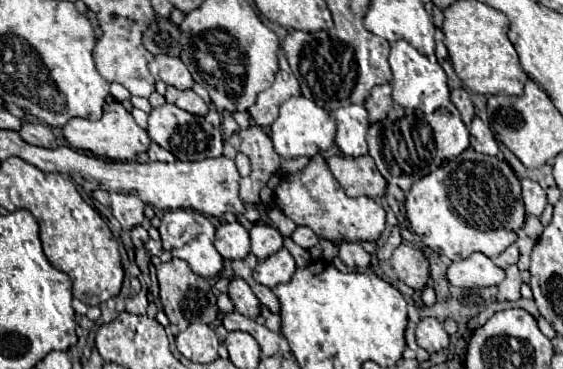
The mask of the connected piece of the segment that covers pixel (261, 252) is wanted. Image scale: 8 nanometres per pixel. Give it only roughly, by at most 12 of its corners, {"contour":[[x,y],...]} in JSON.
{"contour":[[273,226],[251,228],[257,260],[279,252],[283,238]]}

